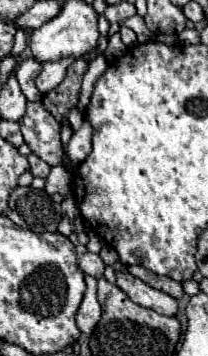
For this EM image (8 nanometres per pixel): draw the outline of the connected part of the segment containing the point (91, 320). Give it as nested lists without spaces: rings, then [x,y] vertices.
[[[86,275],[86,293],[82,297],[82,305],[76,313],[76,323],[82,333],[91,335],[96,328],[96,323],[100,321],[102,307],[96,299],[96,279]]]

